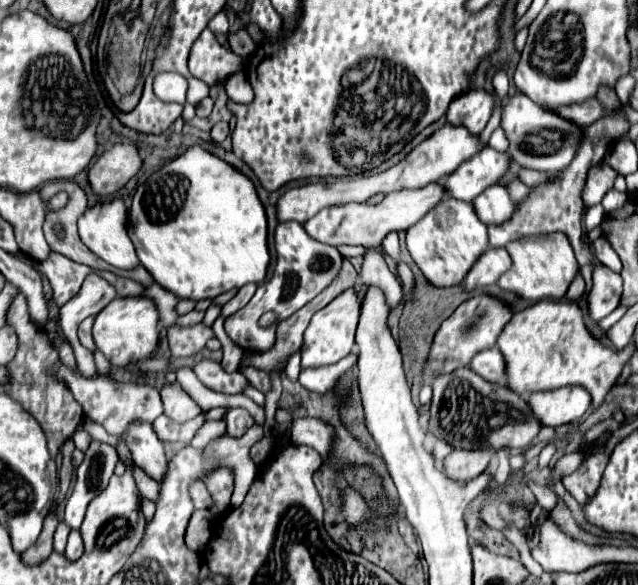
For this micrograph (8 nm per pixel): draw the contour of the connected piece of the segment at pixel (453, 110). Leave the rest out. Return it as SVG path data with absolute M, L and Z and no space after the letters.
M472 88L456 96L448 106L448 122L462 124L472 134L480 134L494 110L494 96L482 88Z

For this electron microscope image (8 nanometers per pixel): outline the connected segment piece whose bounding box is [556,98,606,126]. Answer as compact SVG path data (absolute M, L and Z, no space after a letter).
M592 98L590 102L582 102L578 106L566 106L566 110L556 110L556 114L560 114L566 120L578 122L580 126L590 126L596 120L600 120L606 112L604 106L596 98Z

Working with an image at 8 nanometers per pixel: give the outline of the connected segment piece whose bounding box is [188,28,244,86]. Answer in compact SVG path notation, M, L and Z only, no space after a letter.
M206 28L190 50L188 68L194 78L206 82L208 86L216 86L234 72L242 72L244 60L232 50L220 46L214 34Z

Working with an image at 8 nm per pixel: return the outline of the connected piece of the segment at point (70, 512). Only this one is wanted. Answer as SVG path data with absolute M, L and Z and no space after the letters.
M92 440L84 462L76 468L76 486L64 510L64 524L68 524L70 530L80 528L90 498L98 496L106 488L110 476L114 474L116 462L118 454L112 446Z

